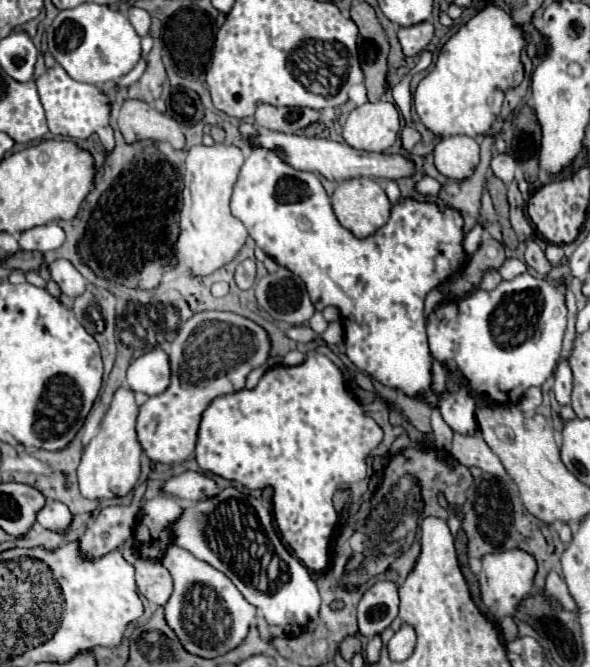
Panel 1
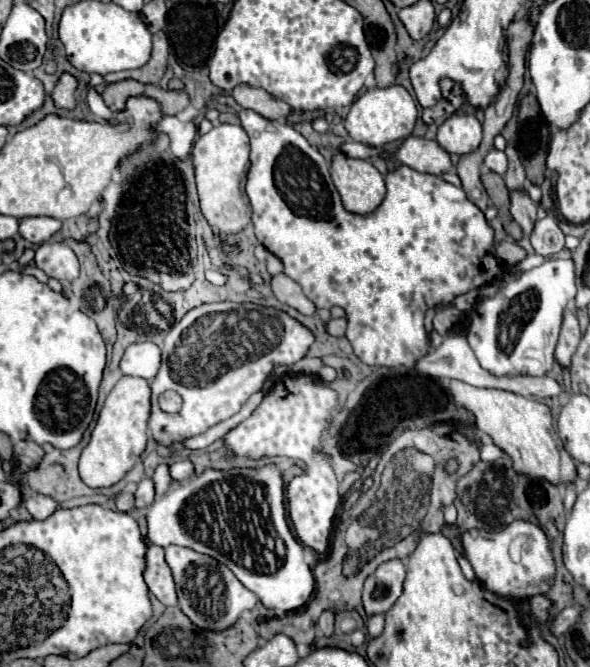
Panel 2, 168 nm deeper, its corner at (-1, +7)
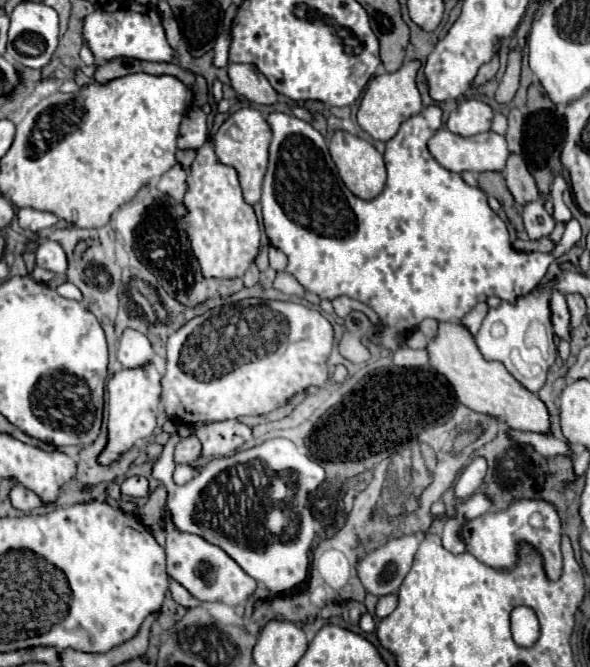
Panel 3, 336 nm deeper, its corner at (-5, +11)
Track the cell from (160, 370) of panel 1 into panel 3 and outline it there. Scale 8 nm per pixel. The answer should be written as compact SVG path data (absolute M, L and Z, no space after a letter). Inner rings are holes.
M125 330L119 340L117 360L123 368L143 368L143 364L151 364L155 350L145 334L137 330Z

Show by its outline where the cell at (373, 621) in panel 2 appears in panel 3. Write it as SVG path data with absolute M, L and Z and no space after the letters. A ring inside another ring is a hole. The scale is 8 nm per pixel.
M383 596L383 598L379 598L377 608L375 608L377 618L389 616L389 614L395 610L395 606L397 606L397 596Z

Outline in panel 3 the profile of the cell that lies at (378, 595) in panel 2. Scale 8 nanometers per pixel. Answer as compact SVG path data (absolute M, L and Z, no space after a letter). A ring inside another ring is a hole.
M403 536L389 540L383 548L373 550L359 562L359 580L373 596L397 594L403 578L407 576L419 540Z

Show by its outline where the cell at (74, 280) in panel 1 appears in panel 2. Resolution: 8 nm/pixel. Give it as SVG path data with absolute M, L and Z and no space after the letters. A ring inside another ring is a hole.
M43 242L41 248L35 250L35 264L41 268L47 276L63 280L75 280L79 274L79 262L71 248L67 248L65 242ZM57 246L57 248L47 248Z

